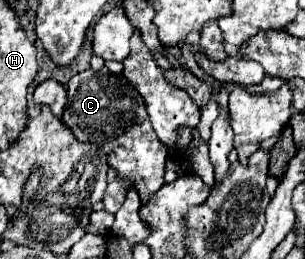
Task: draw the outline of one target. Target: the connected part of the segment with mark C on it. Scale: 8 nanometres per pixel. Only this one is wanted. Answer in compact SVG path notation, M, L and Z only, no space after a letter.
M102 67L100 71L86 69L76 73L66 85L66 95L68 103L60 121L74 133L78 141L102 147L102 151L108 155L110 169L116 171L118 179L108 184L102 199L104 209L108 213L116 213L130 187L138 191L144 205L164 185L164 163L168 151L154 135L138 91L134 91L124 75L114 75Z

